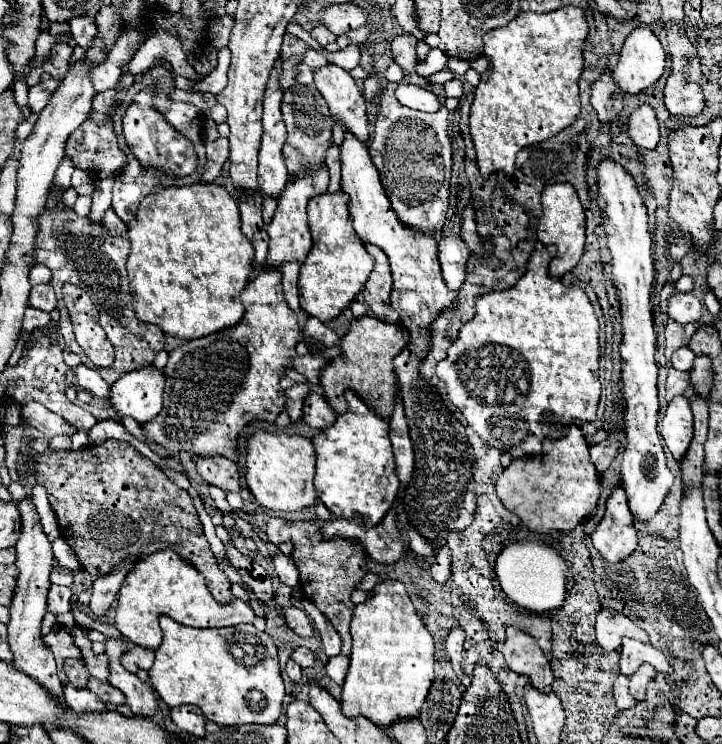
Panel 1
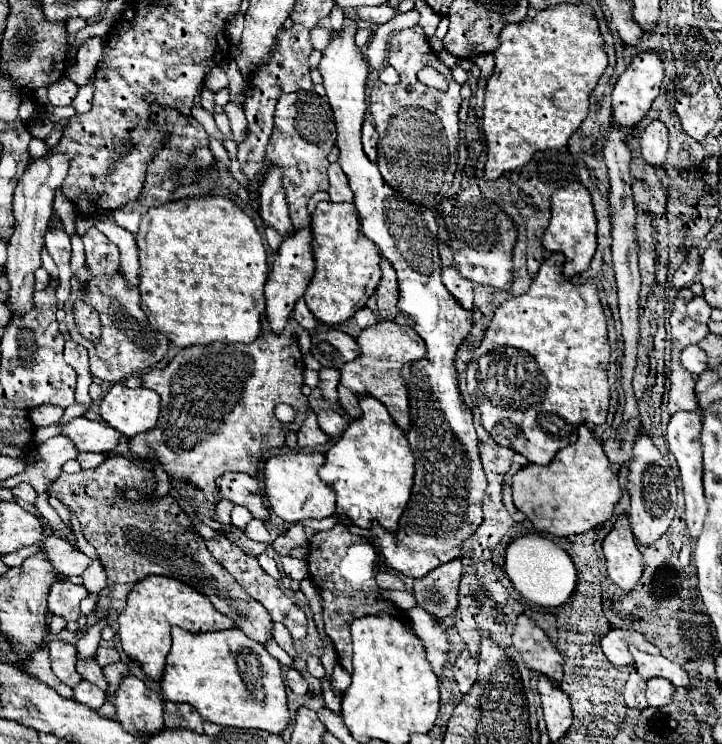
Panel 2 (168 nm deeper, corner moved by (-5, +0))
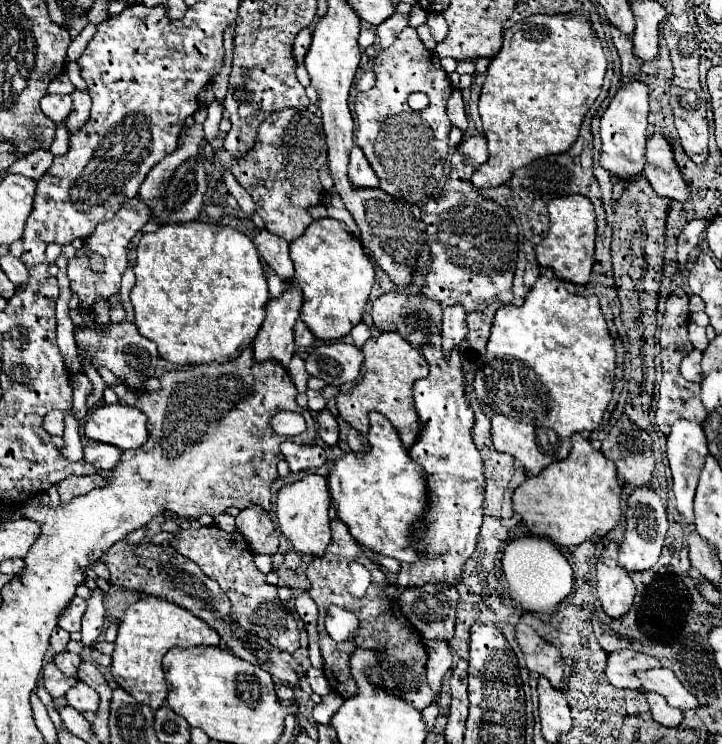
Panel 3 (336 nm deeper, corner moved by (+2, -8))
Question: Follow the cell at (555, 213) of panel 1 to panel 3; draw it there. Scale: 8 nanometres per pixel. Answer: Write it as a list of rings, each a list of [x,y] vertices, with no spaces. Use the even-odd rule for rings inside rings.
[[[573,194],[573,196],[553,198],[547,204],[547,210],[549,210],[549,232],[535,248],[539,264],[553,268],[553,272],[565,282],[587,284],[591,266],[595,262],[593,246],[595,246],[595,228],[597,226],[595,226],[593,204],[589,202],[589,198],[585,198],[581,194]]]

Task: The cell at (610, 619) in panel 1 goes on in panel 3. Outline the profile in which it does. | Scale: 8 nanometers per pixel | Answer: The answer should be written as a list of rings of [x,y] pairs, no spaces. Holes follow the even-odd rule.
[[[615,650],[607,654],[607,668],[605,674],[615,688],[631,688],[641,690],[641,682],[637,680],[635,672],[659,668],[661,662],[649,654],[633,652],[633,650]]]

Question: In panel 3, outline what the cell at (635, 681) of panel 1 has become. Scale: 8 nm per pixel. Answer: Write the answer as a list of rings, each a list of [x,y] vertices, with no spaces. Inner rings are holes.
[[[645,692],[645,696],[647,696],[647,702],[651,706],[653,720],[657,720],[659,724],[669,726],[669,728],[677,728],[679,726],[679,722],[683,720],[683,712],[681,710],[671,708],[667,704],[667,700],[661,694],[657,694],[657,692]]]

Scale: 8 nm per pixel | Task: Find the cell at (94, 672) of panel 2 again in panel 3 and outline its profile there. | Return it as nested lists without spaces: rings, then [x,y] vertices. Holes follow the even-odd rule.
[[[61,652],[53,658],[53,662],[57,664],[57,668],[65,674],[65,676],[77,676],[77,668],[81,664],[81,658],[79,654],[71,654],[71,652]]]

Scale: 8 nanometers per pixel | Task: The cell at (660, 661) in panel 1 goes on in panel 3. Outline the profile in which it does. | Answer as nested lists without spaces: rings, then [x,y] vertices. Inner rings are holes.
[[[653,668],[645,672],[637,672],[637,678],[641,680],[641,686],[645,692],[657,692],[661,694],[669,706],[679,710],[697,708],[697,698],[685,690],[685,686],[677,680],[673,670],[669,668]]]

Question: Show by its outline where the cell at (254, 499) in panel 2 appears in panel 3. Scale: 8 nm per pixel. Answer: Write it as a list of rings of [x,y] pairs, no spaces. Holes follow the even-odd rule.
[[[247,506],[237,516],[237,530],[245,536],[249,546],[261,554],[273,554],[279,546],[279,534],[275,534],[275,524],[269,514],[257,506]]]

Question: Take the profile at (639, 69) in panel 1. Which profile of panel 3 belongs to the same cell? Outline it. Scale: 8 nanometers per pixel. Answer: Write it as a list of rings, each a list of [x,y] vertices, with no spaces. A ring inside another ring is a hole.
[[[631,80],[617,90],[607,110],[601,116],[601,166],[615,178],[627,178],[643,172],[645,140],[647,140],[647,114],[649,114],[649,88],[645,80]]]

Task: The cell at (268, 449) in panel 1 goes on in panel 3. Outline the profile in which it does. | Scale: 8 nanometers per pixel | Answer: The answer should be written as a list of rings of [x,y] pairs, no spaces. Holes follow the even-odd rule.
[[[305,474],[301,480],[295,480],[291,484],[283,484],[277,492],[277,522],[281,532],[289,538],[293,548],[297,552],[305,552],[311,556],[321,556],[331,540],[329,530],[329,506],[331,498],[327,492],[327,480],[319,474]]]

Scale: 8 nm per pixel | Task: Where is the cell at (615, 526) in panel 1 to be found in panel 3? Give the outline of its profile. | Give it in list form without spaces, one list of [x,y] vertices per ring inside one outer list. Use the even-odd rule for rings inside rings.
[[[611,542],[605,546],[597,562],[597,594],[603,610],[613,618],[623,616],[631,608],[635,596],[635,584],[629,572],[625,572],[625,568],[619,568],[617,552],[619,544]]]

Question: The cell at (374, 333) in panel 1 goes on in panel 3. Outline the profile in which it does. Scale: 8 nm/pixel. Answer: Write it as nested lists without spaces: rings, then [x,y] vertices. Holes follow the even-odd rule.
[[[381,332],[377,338],[369,338],[363,348],[363,364],[359,372],[359,380],[347,382],[339,386],[339,392],[335,396],[337,410],[345,422],[349,422],[357,432],[367,434],[369,430],[369,418],[367,414],[371,410],[381,412],[389,418],[389,422],[399,432],[399,438],[405,448],[409,448],[419,430],[419,420],[415,414],[413,398],[411,398],[411,386],[415,380],[425,378],[429,374],[429,364],[421,356],[417,348],[413,348],[407,340],[403,340],[397,332]]]

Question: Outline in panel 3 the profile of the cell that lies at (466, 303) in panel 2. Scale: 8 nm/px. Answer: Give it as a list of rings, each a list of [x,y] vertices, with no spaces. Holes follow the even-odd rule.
[[[459,304],[443,306],[441,330],[443,330],[443,352],[445,356],[449,356],[449,352],[467,336],[465,308],[461,308]]]

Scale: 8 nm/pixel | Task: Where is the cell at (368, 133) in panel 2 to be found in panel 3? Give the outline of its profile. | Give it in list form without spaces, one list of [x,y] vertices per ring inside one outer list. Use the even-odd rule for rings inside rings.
[[[357,144],[351,148],[351,154],[349,154],[349,178],[351,178],[351,184],[359,188],[375,188],[379,184],[371,164],[367,162],[365,154]]]

